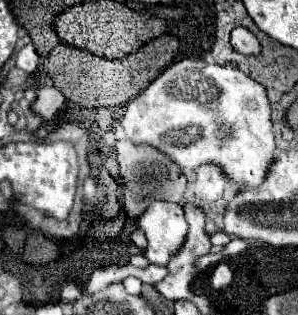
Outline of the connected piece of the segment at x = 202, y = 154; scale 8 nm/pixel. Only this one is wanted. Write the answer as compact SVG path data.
M203 59L173 63L127 105L121 123L133 143L157 147L185 171L203 163L221 165L241 189L257 187L273 163L275 137L265 87L231 65L221 67Z

